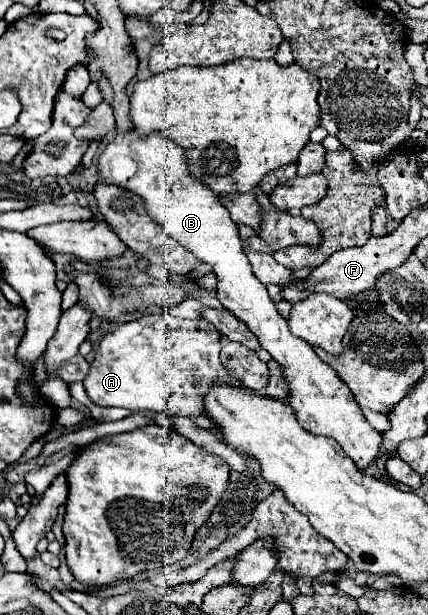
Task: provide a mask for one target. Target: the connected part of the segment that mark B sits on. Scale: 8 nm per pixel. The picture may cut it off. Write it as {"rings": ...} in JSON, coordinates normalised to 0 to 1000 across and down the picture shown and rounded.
{"rings":[[[306,210],[297,223],[269,223],[231,255],[227,298],[273,301],[301,314],[325,317],[339,327],[339,343],[353,356],[381,366],[390,379],[465,424],[498,434],[498,447],[507,450],[512,493],[558,522],[568,522],[600,548],[610,564],[629,571],[633,584],[652,590],[657,607],[675,626],[675,642],[657,652],[666,652],[689,668],[699,691],[731,707],[783,714],[829,750],[829,756],[853,763],[886,740],[895,717],[890,704],[857,688],[843,662],[829,659],[815,629],[787,613],[787,607],[741,580],[717,554],[680,545],[671,522],[647,509],[647,499],[633,489],[619,463],[605,460],[586,441],[577,415],[568,411],[554,363],[512,330],[512,320],[488,314],[493,307],[474,307],[474,301],[465,301],[465,294],[437,281],[428,242],[418,242],[418,236],[376,216],[325,223]]]}

